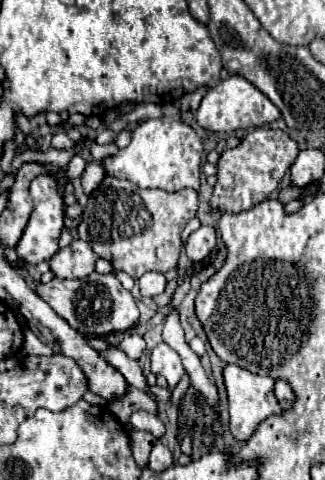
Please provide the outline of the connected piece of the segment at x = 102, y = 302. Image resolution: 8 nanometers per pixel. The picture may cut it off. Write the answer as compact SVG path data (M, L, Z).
M90 273L82 279L52 279L46 285L38 285L36 293L62 317L68 321L72 329L82 335L110 335L118 331L126 331L138 321L138 307L130 291L122 287L114 273Z

